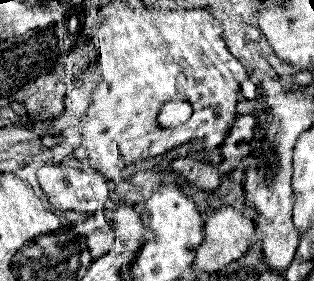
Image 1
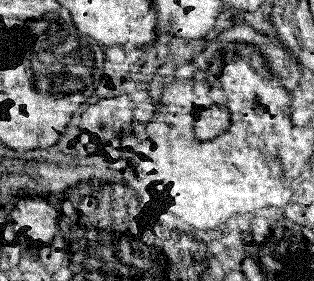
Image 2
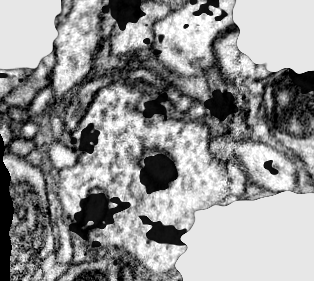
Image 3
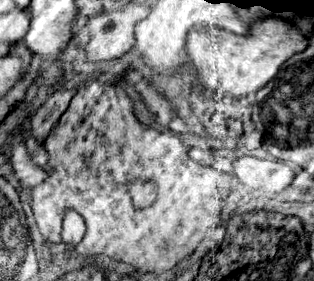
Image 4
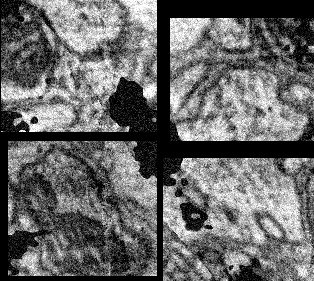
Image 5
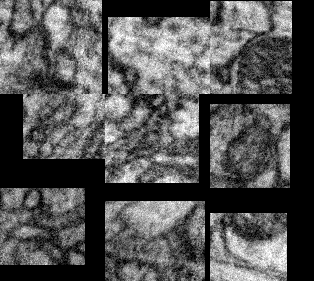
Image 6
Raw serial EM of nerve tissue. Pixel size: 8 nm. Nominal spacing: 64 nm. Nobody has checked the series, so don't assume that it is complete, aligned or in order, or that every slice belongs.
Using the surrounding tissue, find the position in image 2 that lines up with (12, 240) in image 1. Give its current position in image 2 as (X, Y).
(39, 101)

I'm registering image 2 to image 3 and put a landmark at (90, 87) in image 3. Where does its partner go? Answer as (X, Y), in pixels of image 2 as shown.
(278, 43)

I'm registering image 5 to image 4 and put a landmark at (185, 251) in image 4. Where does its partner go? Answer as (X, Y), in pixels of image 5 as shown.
(131, 194)

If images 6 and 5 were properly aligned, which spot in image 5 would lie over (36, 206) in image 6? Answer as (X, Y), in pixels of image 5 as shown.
(268, 237)

